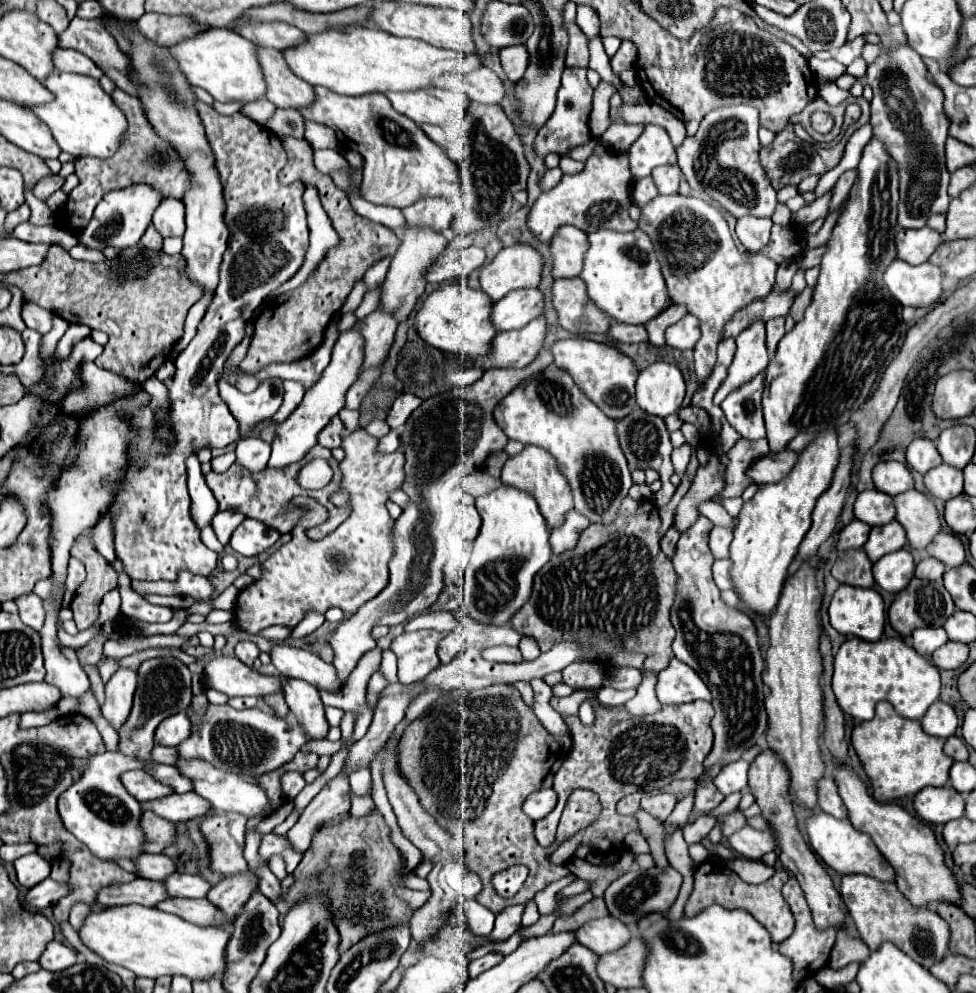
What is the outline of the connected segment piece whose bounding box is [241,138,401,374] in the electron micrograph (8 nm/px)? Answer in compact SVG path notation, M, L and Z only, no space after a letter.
M285 138L283 148L285 148L289 160L287 160L287 166L281 170L279 180L283 184L301 180L303 184L311 184L317 188L321 204L323 204L327 216L331 218L333 228L341 236L341 244L327 252L327 256L321 260L321 264L315 268L315 272L307 278L307 282L303 286L281 294L279 298L275 298L275 302L271 302L273 306L265 308L261 312L261 316L255 322L255 334L253 334L249 352L247 352L245 360L241 362L241 368L251 374L257 374L261 368L265 368L273 362L301 360L309 354L309 350L317 350L319 344L323 342L327 324L331 322L335 312L339 312L343 308L355 280L359 280L373 262L377 262L385 256L393 256L393 252L397 252L399 242L401 242L393 230L389 230L377 222L371 222L369 218L363 218L353 210L349 196L341 188L337 188L329 176L321 174L313 166L311 146L307 144L307 140Z

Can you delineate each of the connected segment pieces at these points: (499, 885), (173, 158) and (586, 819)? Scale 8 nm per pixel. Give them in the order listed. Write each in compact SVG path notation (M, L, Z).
M515 864L515 866L509 866L507 870L501 870L497 874L493 874L491 878L491 884L495 888L495 892L503 898L511 898L519 892L519 888L523 886L525 882L525 876L527 876L527 866L521 866L521 864Z
M119 88L111 96L113 96L115 104L127 116L129 130L127 130L127 136L125 136L125 144L119 148L117 156L113 156L109 160L93 160L93 158L77 158L75 160L75 174L79 178L79 186L69 194L69 200L67 200L67 206L65 206L67 216L69 216L65 224L73 232L79 232L89 224L97 202L109 190L125 188L129 184L143 182L143 184L151 184L153 188L157 188L163 194L163 198L183 198L183 192L189 186L189 172L185 170L183 162L179 160L177 152L169 146L169 142L161 140L153 132L149 120L143 114L143 108L141 108L139 100L135 96L129 96L127 92L119 90Z
M577 790L577 794L569 796L569 802L565 804L563 816L559 820L559 828L561 824L569 824L575 826L575 830L581 830L585 826L589 826L601 812L601 804L595 792L589 790Z

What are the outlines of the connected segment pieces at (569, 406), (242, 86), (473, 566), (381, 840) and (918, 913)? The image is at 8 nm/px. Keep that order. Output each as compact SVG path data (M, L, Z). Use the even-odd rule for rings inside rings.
M551 364L525 380L497 404L495 420L511 440L523 446L545 448L557 460L557 468L571 488L579 514L587 516L591 524L607 526L615 522L621 500L633 484L615 434L615 420L605 416L565 370Z
M227 28L207 30L203 34L197 34L195 38L189 38L173 46L171 52L173 58L179 62L179 68L187 76L187 80L193 86L207 90L219 102L247 104L265 98L267 84L261 64L257 60L257 46L233 30Z
M501 486L487 496L475 498L475 506L483 524L475 538L469 566L465 568L465 606L475 622L505 626L529 600L535 574L551 558L549 528L537 502L527 492L511 486Z
M377 810L365 820L349 816L349 820L331 828L321 828L313 836L309 850L303 854L303 860L295 870L297 882L285 894L285 902L291 906L297 898L327 892L337 930L341 934L339 952L345 952L345 948L351 948L357 940L361 940L361 936L379 932L393 924L403 924L411 918L413 910L403 900L395 898L401 868L401 852L391 844L383 816Z
M861 874L843 876L841 898L861 934L861 940L871 950L877 950L883 942L891 942L923 968L931 968L949 952L949 924L937 912L909 904L893 882L881 882Z

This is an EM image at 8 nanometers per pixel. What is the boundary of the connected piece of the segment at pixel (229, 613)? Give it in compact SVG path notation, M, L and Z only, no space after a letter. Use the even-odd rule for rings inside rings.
M218 610L211 611L207 617L206 622L210 624L220 624L225 622L231 622L235 618L233 610Z

